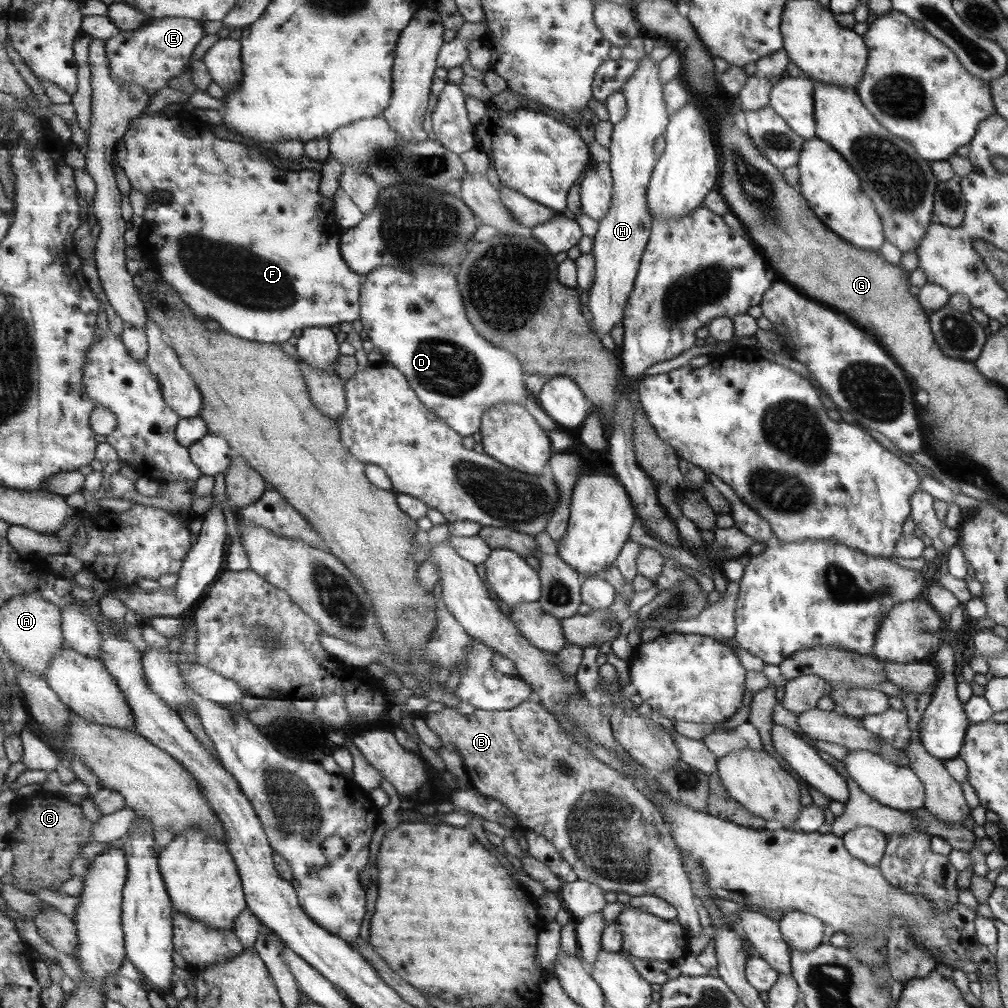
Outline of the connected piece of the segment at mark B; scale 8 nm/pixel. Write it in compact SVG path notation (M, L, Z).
M532 692L529 698L523 700L521 704L504 711L482 711L474 709L471 714L460 714L457 710L444 705L442 710L436 712L422 712L420 715L424 720L427 728L439 738L442 746L453 744L457 754L461 758L461 764L468 778L469 786L473 787L479 794L492 798L502 804L511 813L515 814L517 823L521 825L522 830L535 832L539 836L543 836L555 849L561 854L562 859L566 860L574 873L577 874L577 879L597 886L604 893L625 893L630 897L651 895L663 899L667 904L670 904L676 910L676 919L679 924L682 924L691 936L701 933L701 927L697 918L697 913L693 907L693 887L690 883L690 876L687 873L685 865L682 863L681 853L678 851L674 840L671 837L670 830L667 828L666 822L663 820L662 812L656 807L654 802L651 802L650 797L643 792L643 789L638 788L633 781L624 777L622 773L618 773L610 766L603 764L597 760L588 750L577 742L574 737L565 732L556 718L538 702L537 696Z

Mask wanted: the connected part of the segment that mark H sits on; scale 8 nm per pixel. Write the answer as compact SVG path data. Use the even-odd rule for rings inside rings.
M643 57L632 72L629 80L621 83L620 91L626 100L625 116L612 125L608 146L610 175L613 177L613 194L610 208L593 235L591 256L594 258L594 277L589 287L587 307L595 333L602 338L613 331L616 324L622 323L626 302L634 288L638 274L639 258L646 248L650 236L652 216L646 200L647 186L658 160L653 152L657 136L666 130L667 113L663 104L662 84L657 78L657 65Z

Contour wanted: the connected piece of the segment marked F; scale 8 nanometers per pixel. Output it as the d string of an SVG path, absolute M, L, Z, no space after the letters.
M183 108L180 115L166 117L164 113L141 115L132 120L130 131L119 141L117 147L118 161L126 175L130 178L133 188L149 197L153 192L170 192L168 202L153 201L145 208L143 223L140 228L138 250L142 257L150 264L150 268L161 274L171 283L183 300L192 308L200 318L213 318L217 320L227 332L239 338L247 338L249 342L265 344L281 344L287 342L295 332L305 328L330 327L340 322L351 323L360 316L360 296L363 276L351 271L342 259L340 251L340 238L343 231L336 224L332 201L326 200L317 192L317 185L321 180L320 171L290 167L289 171L274 166L258 144L241 144L232 140L218 137L206 122L199 122L189 109Z

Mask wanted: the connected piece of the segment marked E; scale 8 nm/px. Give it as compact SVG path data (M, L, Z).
M153 18L137 30L122 30L106 40L107 56L110 57L110 69L118 84L141 84L155 96L159 90L167 87L167 80L181 76L188 70L193 53L203 38L203 21L188 18Z

